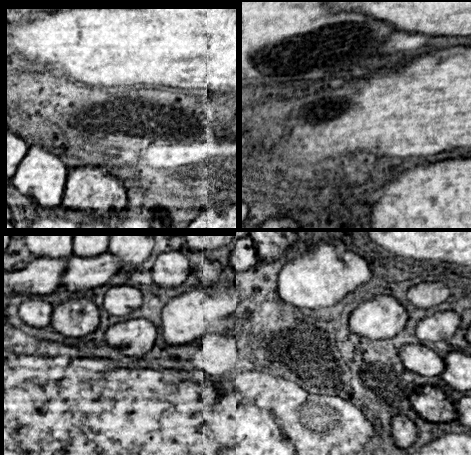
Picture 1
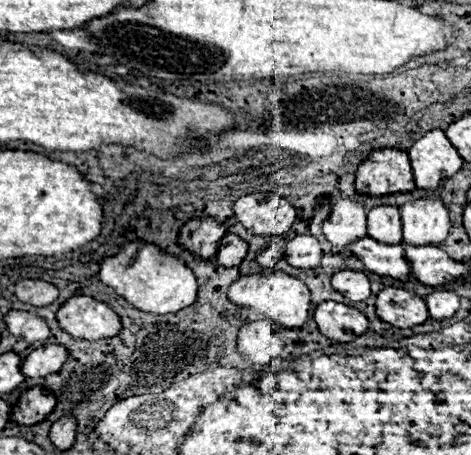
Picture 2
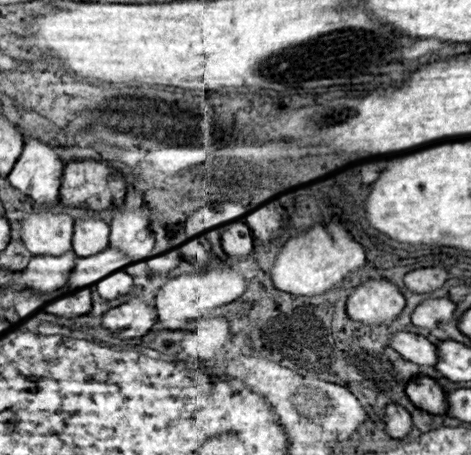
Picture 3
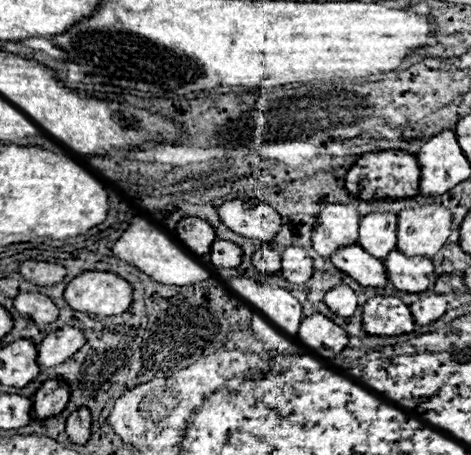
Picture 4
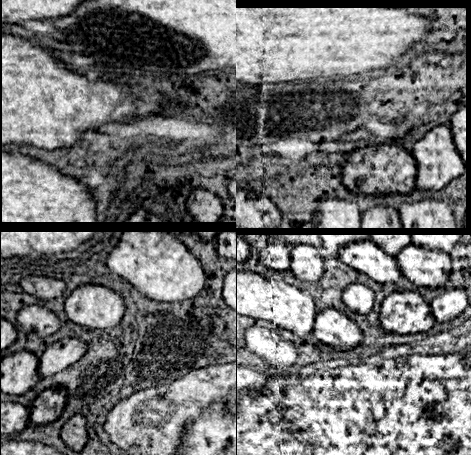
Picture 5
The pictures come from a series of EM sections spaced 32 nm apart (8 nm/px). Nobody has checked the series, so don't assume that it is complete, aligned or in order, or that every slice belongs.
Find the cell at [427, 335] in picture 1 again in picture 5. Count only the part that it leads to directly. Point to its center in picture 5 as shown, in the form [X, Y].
[36, 319]

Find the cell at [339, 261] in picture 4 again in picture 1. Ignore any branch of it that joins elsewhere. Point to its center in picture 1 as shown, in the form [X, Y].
[80, 275]

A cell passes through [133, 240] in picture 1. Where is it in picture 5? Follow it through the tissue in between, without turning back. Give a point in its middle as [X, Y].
[333, 221]

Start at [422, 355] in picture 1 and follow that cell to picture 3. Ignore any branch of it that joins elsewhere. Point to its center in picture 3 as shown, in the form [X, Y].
[412, 347]

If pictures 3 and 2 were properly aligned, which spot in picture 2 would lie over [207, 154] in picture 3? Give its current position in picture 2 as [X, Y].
[277, 140]

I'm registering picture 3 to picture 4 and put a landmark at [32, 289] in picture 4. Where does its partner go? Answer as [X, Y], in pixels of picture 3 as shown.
[435, 293]

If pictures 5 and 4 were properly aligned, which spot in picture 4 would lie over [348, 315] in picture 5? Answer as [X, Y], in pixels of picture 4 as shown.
[332, 317]

